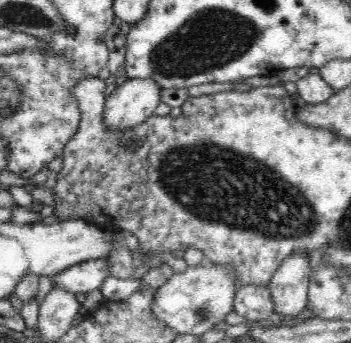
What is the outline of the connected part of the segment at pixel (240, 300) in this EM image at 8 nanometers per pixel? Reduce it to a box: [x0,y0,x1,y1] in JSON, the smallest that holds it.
[233,285,275,321]

